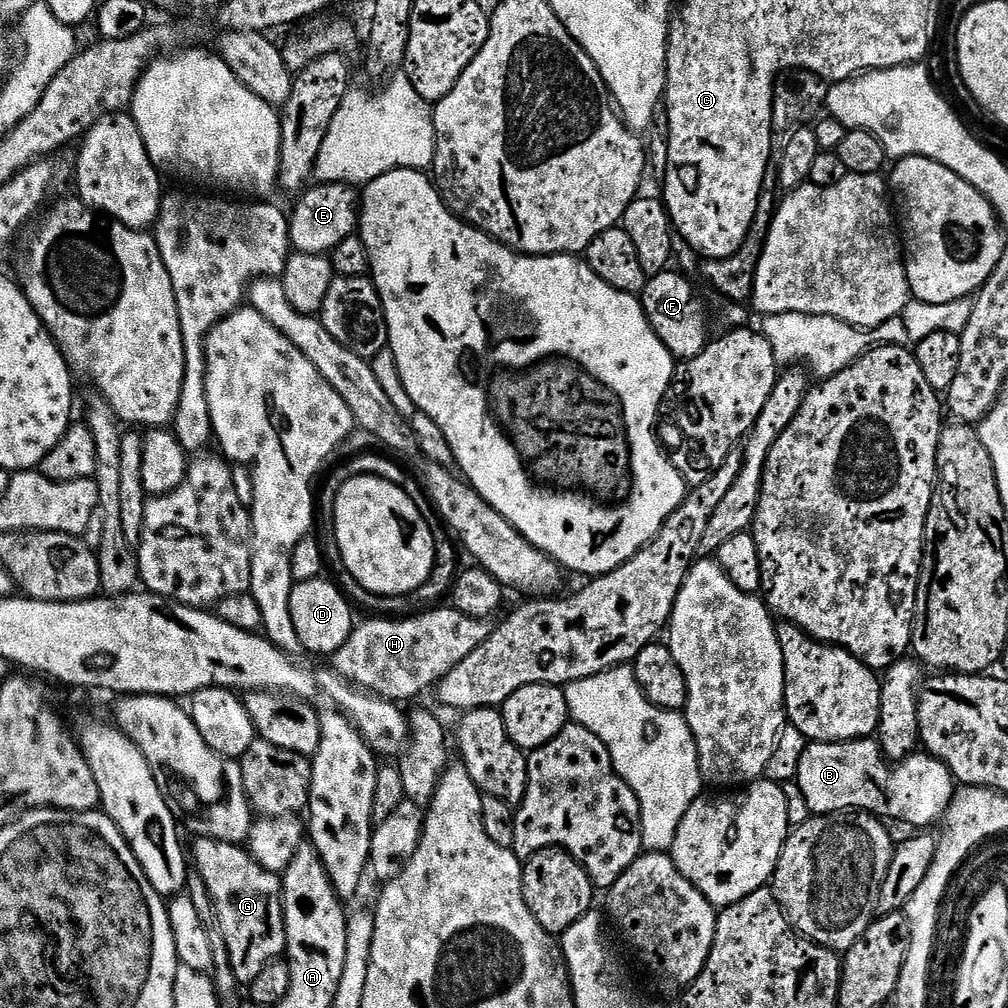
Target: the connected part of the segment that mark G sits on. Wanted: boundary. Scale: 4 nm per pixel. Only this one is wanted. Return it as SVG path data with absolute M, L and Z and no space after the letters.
M207 838L195 842L190 848L190 860L202 882L208 885L214 920L217 925L220 923L218 932L225 939L234 978L240 986L250 985L267 964L285 955L288 946L281 877L268 872L239 844Z

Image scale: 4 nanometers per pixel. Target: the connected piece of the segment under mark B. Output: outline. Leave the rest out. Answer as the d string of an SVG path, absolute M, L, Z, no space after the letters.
M865 738L863 740L841 740L839 742L812 742L807 745L802 754L802 758L798 762L798 770L796 771L796 778L794 781L795 787L800 787L800 796L804 799L804 804L809 808L809 813L818 816L828 816L831 812L850 812L853 810L859 810L861 812L867 812L869 814L875 814L877 817L885 818L889 816L892 820L897 820L900 824L909 824L912 830L924 830L927 824L932 824L943 817L945 809L948 808L949 801L952 800L952 793L954 791L954 781L952 773L948 771L948 768L940 760L934 759L933 756L927 754L913 754L896 763L889 763L885 760L884 755L880 752L879 743L875 739Z

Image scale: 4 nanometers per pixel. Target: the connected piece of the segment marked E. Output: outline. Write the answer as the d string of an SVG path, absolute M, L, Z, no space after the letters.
M320 182L317 188L309 187L307 191L299 197L300 200L293 206L292 212L288 216L288 242L297 252L314 254L322 256L330 254L342 242L342 238L350 238L358 228L358 216L354 211L354 205L357 203L358 196L347 183L344 182Z

